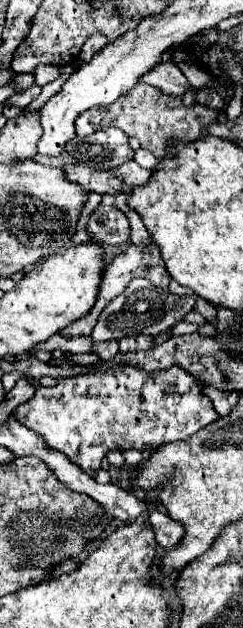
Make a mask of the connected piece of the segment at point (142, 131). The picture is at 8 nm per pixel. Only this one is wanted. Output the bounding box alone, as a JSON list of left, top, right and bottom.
[76,82,218,158]

